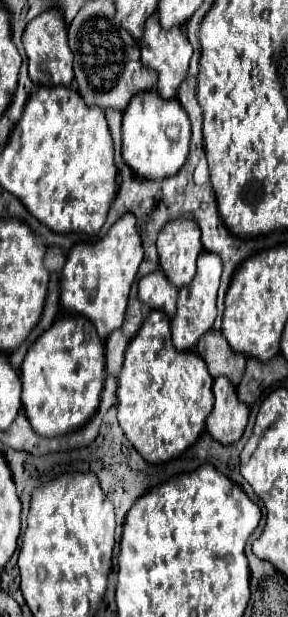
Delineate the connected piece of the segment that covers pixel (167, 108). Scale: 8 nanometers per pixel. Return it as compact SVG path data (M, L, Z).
M156 90L136 94L122 116L122 158L140 178L162 180L174 176L190 150L190 120L178 100L164 100Z

